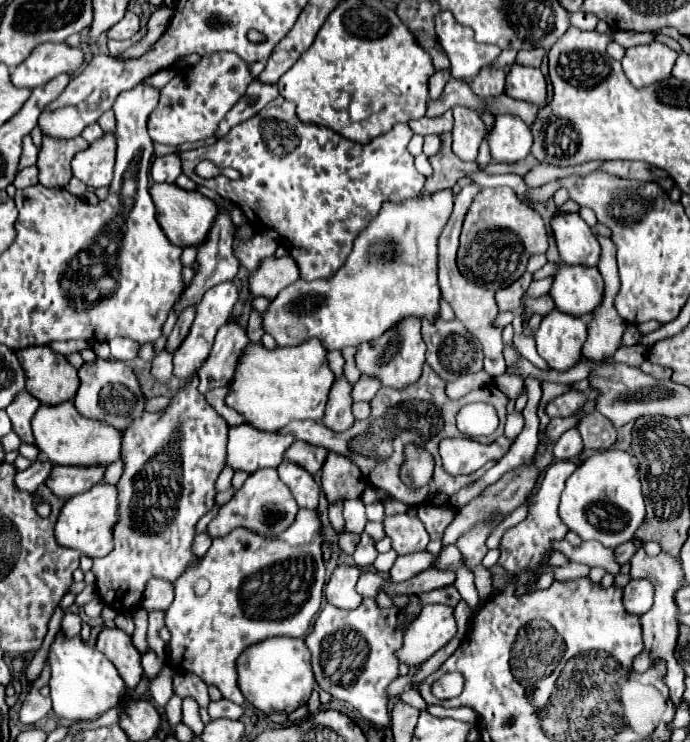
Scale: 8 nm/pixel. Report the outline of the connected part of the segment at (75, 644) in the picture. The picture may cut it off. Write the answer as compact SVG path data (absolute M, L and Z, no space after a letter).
M63 630L55 634L55 640L49 646L45 662L51 666L51 700L53 712L65 720L97 720L109 708L119 704L119 696L127 692L125 682L117 674L115 666L93 646L81 640L81 636L65 636Z

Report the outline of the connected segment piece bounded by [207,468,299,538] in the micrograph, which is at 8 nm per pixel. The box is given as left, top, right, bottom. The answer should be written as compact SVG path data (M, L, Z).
M263 468L263 470L253 472L245 480L245 484L235 492L235 496L227 504L221 506L219 514L207 526L207 532L211 538L219 538L219 536L229 534L237 526L245 526L245 528L259 532L263 536L275 536L275 534L281 534L295 520L297 510L299 508L291 496L289 488L279 480L277 470Z

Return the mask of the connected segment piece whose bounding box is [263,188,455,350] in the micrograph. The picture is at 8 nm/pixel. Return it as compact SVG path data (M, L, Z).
M445 188L445 190L437 190L433 194L417 194L417 196L409 198L409 200L403 200L401 204L397 204L397 202L385 202L383 208L381 208L381 212L369 222L369 226L365 230L361 230L361 234L353 242L353 250L347 256L345 264L329 280L313 280L313 282L297 280L289 288L285 288L277 296L277 300L271 302L269 312L263 314L263 328L265 328L265 332L269 332L277 340L277 346L295 346L295 344L301 344L301 342L305 342L309 338L319 338L321 344L323 344L323 348L327 348L327 350L341 350L345 346L357 346L357 344L367 342L367 340L377 340L389 328L393 328L393 324L399 324L401 320L405 320L405 316L417 316L421 320L423 318L437 320L439 318L439 300L441 300L441 288L437 284L437 240L441 236L441 228L445 226L445 220L449 220L449 212L453 210L453 200L455 200L453 190Z

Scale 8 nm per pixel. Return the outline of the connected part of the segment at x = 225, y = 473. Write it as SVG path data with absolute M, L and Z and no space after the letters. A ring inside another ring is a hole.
M225 466L216 482L216 488L218 492L226 490L231 486L233 475L233 469L230 466Z

